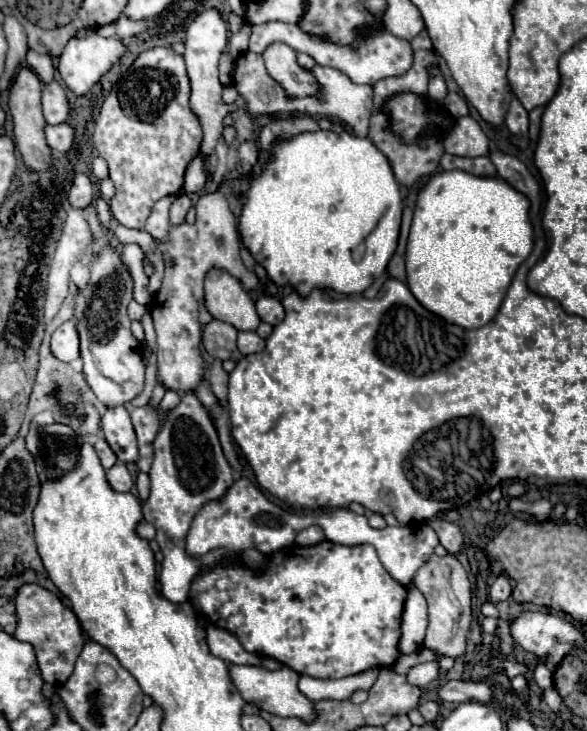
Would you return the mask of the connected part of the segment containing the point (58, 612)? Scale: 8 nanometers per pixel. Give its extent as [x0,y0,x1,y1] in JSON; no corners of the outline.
[15,583,85,685]

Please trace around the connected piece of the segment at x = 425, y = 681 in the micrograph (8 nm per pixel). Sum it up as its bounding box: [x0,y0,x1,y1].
[407,663,439,687]

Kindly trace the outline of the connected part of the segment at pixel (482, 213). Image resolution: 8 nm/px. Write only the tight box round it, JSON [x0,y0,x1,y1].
[405,171,533,329]

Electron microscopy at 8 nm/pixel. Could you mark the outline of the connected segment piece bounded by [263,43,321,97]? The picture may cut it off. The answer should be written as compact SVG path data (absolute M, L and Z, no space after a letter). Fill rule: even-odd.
M273 43L263 53L267 73L285 89L289 97L315 97L321 85L315 75L297 63L297 53L283 43Z

